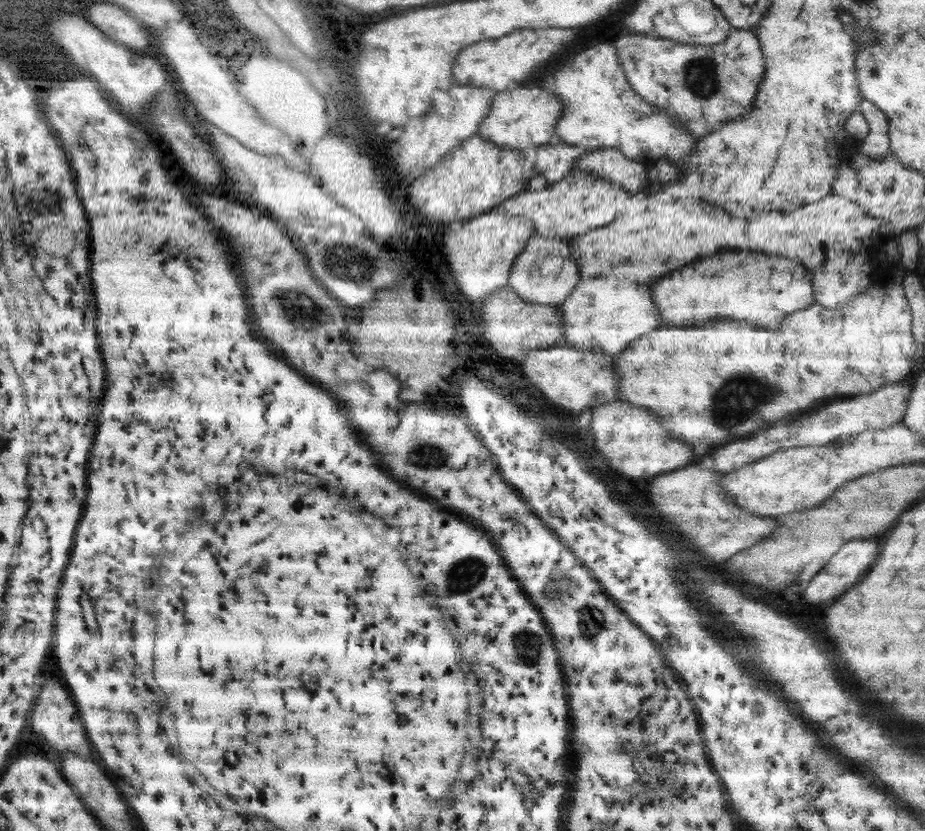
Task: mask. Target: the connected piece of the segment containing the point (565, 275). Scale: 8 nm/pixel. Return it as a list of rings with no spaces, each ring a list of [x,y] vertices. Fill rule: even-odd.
[[[533,233],[525,243],[523,250],[514,258],[511,270],[509,271],[507,286],[517,295],[526,300],[540,305],[558,306],[563,300],[570,295],[575,284],[578,284],[580,274],[578,273],[578,266],[575,261],[570,257],[570,242],[557,244],[558,237],[541,238],[540,234]],[[541,252],[549,252],[561,258],[561,266],[557,274],[543,274],[539,272],[541,264]]]

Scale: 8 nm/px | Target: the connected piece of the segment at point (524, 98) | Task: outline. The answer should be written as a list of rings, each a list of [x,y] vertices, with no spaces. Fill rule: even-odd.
[[[541,86],[525,88],[511,87],[507,91],[496,92],[492,98],[487,116],[479,123],[477,134],[500,149],[521,151],[529,145],[539,146],[555,140],[556,122],[562,113],[557,95],[543,90]]]

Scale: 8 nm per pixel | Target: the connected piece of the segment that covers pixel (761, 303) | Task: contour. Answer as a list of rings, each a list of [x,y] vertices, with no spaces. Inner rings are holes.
[[[741,250],[721,252],[689,268],[671,272],[651,288],[650,295],[658,308],[660,322],[663,320],[661,326],[685,326],[705,322],[705,318],[729,318],[773,328],[793,310],[803,310],[815,303],[810,280],[811,272],[795,261]]]

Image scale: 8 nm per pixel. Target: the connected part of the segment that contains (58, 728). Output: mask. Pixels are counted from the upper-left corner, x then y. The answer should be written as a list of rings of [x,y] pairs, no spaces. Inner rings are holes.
[[[55,678],[45,680],[45,684],[41,686],[41,694],[37,696],[33,712],[31,712],[31,730],[41,734],[43,736],[41,744],[47,744],[51,750],[57,750],[61,754],[75,752],[77,756],[85,758],[85,740],[83,740],[85,732],[81,728],[81,720],[77,716],[73,700]]]

